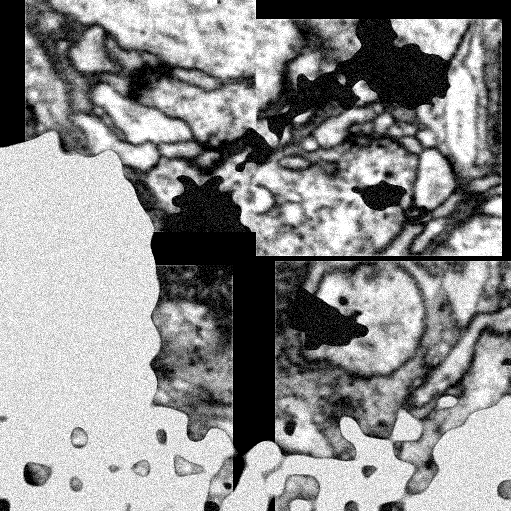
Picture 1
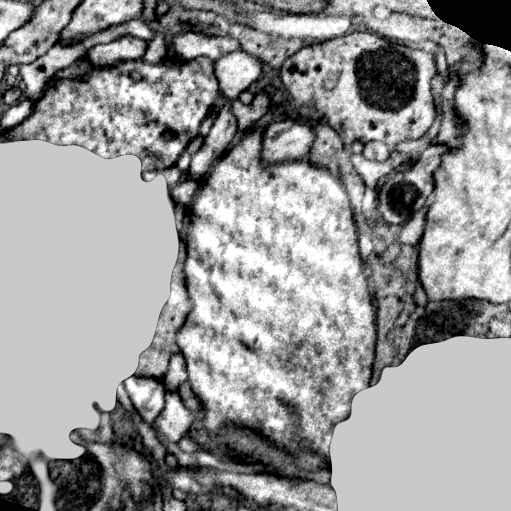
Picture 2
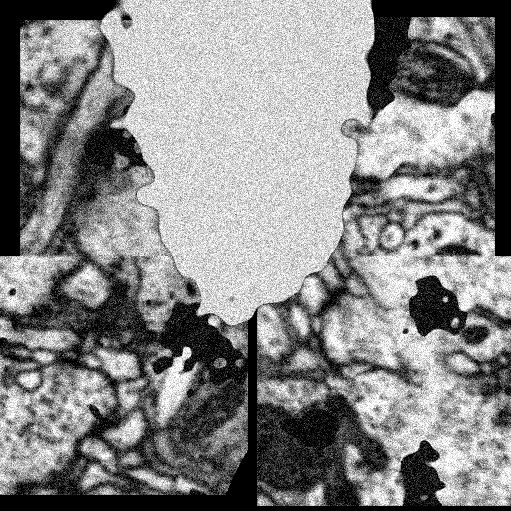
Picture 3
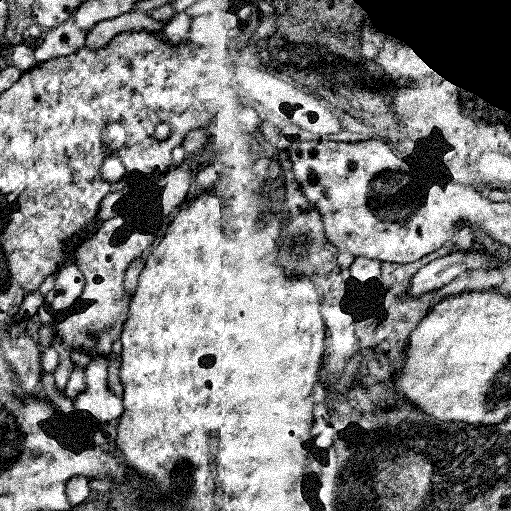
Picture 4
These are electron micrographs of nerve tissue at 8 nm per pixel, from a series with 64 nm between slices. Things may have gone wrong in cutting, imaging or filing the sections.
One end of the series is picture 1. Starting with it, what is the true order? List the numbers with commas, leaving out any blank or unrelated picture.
1, 4, 3, 2

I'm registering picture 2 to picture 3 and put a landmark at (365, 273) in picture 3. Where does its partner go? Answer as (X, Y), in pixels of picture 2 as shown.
(191, 367)

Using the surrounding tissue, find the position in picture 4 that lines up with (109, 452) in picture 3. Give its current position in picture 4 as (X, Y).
(188, 25)

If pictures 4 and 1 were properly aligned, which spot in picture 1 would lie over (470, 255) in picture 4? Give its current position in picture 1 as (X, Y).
(450, 376)

